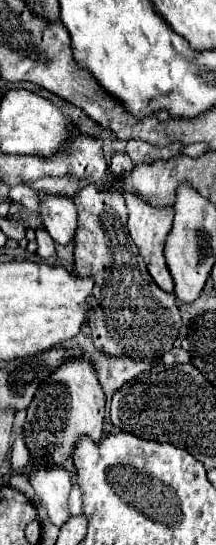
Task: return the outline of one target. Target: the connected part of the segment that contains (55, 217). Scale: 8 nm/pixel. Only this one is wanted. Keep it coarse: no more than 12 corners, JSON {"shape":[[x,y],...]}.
{"shape":[[43,195],[39,219],[55,243],[69,243],[77,209],[65,195]]}

